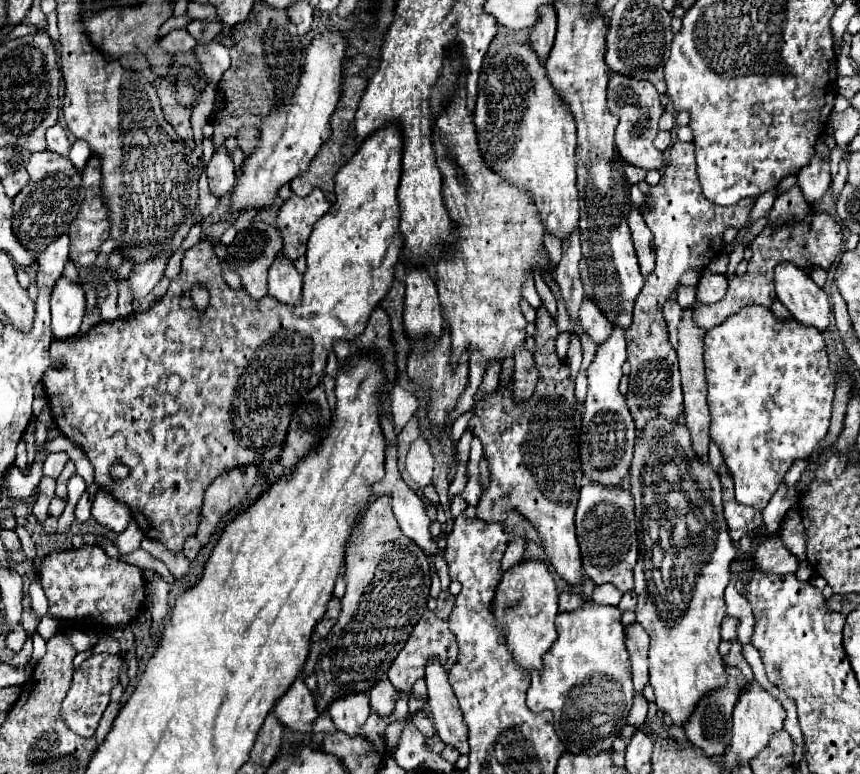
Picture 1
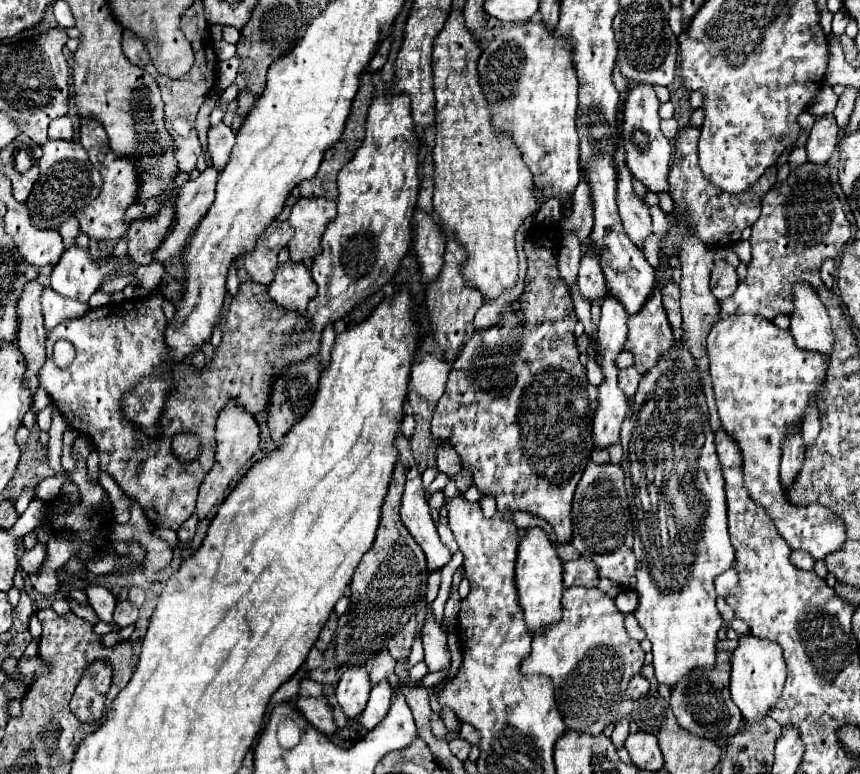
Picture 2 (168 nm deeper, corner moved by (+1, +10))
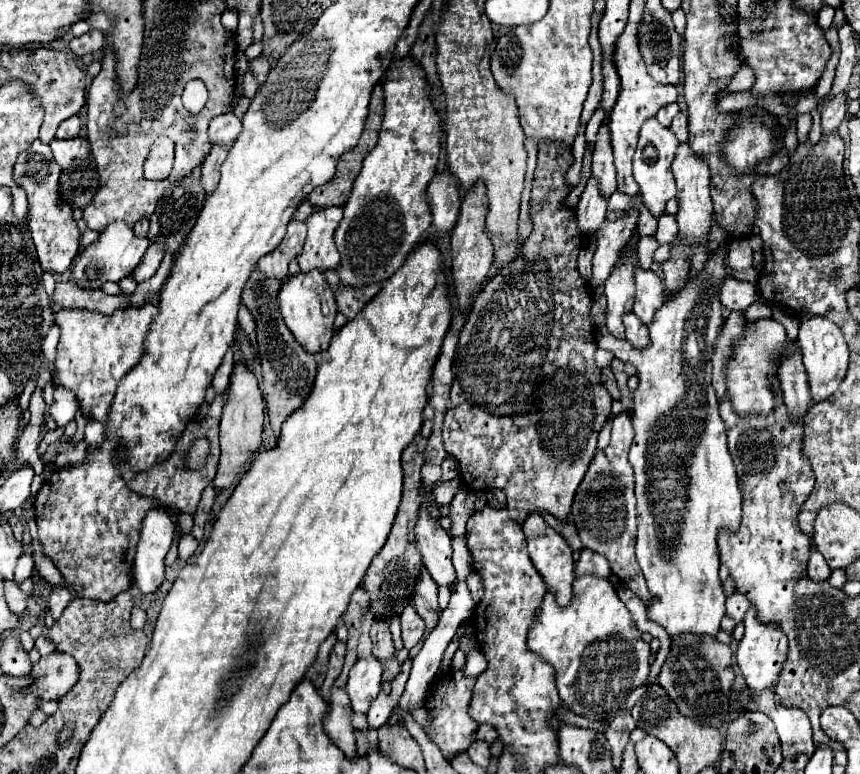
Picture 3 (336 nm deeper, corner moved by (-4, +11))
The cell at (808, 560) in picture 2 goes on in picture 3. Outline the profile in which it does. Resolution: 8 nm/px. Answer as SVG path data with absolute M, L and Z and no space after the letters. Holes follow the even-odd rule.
M812 549L810 559L808 559L808 575L814 581L824 581L830 575L830 567L826 565L826 559L822 557L822 553L818 553L816 549Z

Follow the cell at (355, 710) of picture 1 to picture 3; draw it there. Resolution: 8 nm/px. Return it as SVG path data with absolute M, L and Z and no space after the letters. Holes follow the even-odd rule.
M374 657L358 659L356 665L350 669L346 691L350 695L352 709L356 713L366 713L370 703L380 693L380 675L382 675L382 665Z

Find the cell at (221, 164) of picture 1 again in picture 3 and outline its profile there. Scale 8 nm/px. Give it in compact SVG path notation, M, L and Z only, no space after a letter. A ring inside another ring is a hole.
M222 113L210 121L208 137L212 145L232 147L242 131L242 121L234 113Z

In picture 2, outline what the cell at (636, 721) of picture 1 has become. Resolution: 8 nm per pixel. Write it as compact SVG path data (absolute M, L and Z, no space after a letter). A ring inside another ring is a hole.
M623 720L621 724L617 724L617 728L611 734L611 742L615 744L617 750L623 746L623 742L625 742L627 736L629 736L629 720Z

